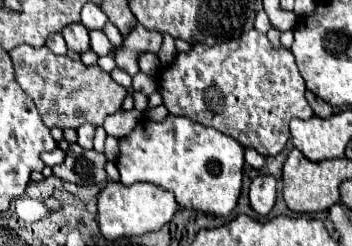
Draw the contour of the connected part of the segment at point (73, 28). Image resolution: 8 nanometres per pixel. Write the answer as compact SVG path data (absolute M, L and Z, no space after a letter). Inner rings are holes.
M67 24L67 28L63 28L63 38L67 42L67 48L81 54L89 50L89 30L83 24Z

